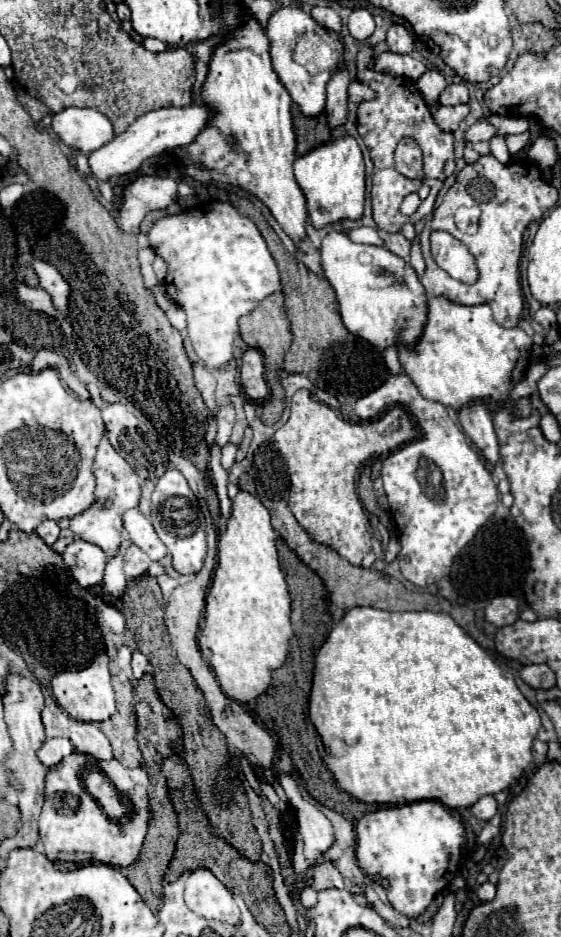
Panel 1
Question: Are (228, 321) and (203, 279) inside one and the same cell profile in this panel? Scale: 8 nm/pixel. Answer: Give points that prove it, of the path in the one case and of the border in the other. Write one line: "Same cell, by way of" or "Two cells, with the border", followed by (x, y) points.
Same cell, by way of (221, 299)

